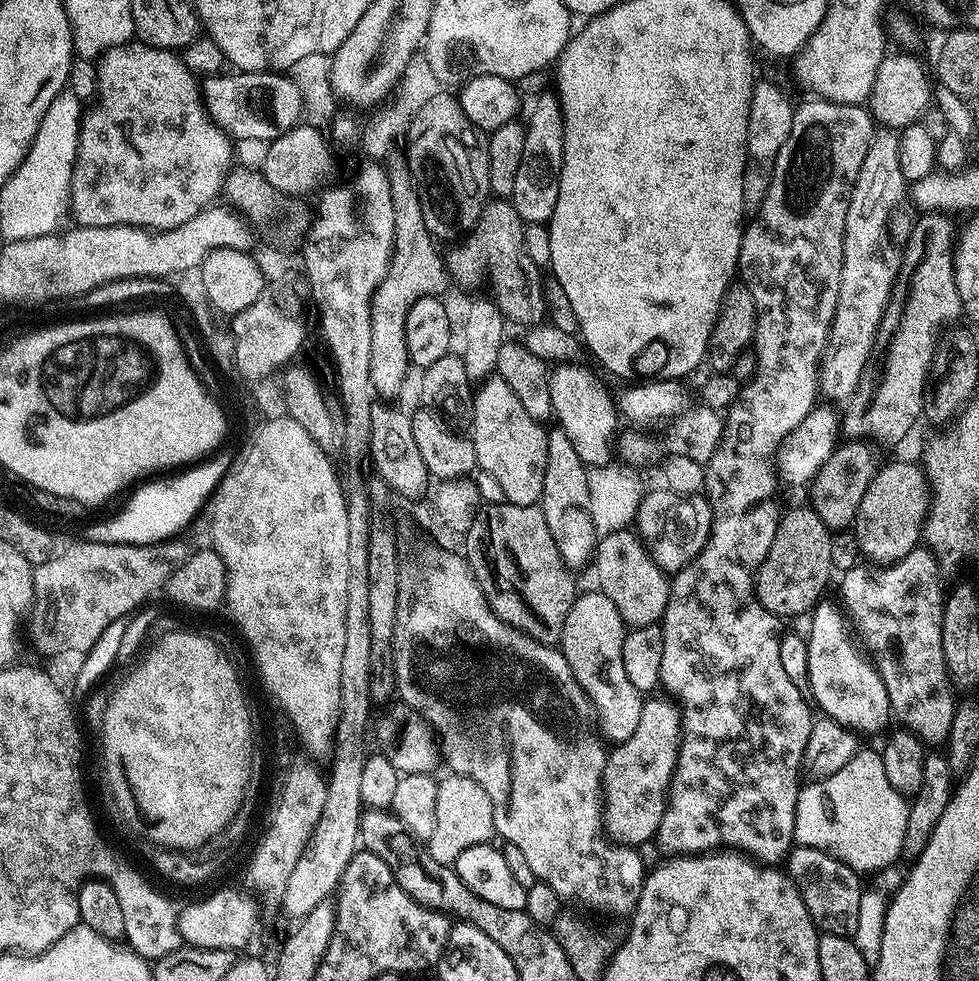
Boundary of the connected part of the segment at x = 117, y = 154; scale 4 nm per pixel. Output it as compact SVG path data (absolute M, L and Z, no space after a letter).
M129 42L126 44L119 44L113 48L107 48L98 57L98 63L96 64L96 97L94 103L91 105L92 109L85 111L80 117L80 133L78 134L78 144L76 146L76 161L72 167L72 189L70 191L70 216L73 216L75 223L82 228L93 228L94 226L122 226L123 224L130 225L131 228L146 228L149 230L155 230L158 232L165 232L171 228L177 228L182 226L182 222L190 222L190 218L194 218L198 213L204 211L213 203L212 200L215 196L221 195L224 180L228 177L230 169L233 167L234 161L232 161L232 147L234 147L233 141L224 132L222 132L217 124L211 120L208 116L208 111L204 109L204 98L202 95L201 85L198 83L197 77L193 73L188 71L186 65L180 60L179 55L175 51L166 48L152 48L148 44L142 44L139 42Z

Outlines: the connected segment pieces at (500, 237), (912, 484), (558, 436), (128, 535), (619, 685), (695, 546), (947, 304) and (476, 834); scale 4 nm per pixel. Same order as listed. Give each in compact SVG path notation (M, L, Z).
M504 198L491 199L472 231L463 237L464 244L457 243L452 253L447 253L451 275L464 288L476 288L488 280L490 299L496 304L505 321L523 326L541 323L546 316L543 292L544 276L529 258L524 246L524 219L514 210L511 201Z
M896 460L893 464L881 463L870 486L866 486L862 506L858 506L854 537L859 555L876 566L896 564L906 558L906 554L921 543L929 503L930 485L919 463L907 464L904 460Z
M559 426L548 432L548 454L546 456L546 478L544 479L544 493L540 495L538 507L546 514L546 526L550 526L550 534L558 546L558 554L562 554L562 562L567 568L579 570L593 563L598 537L594 526L594 519L590 512L590 491L587 482L589 465L578 458L578 450L570 443L570 438Z
M213 455L195 466L185 467L179 474L152 478L141 483L117 516L108 516L90 525L82 533L83 539L103 544L162 544L179 537L179 532L199 514L200 507L209 503L212 493L220 487L220 480L231 468L233 457L220 455Z
M581 591L570 606L570 614L566 614L564 629L558 641L558 647L574 678L596 709L601 737L613 745L621 744L626 738L630 738L630 734L634 734L638 718L642 718L642 706L645 702L645 697L634 690L634 685L626 674L626 666L622 666L625 631L626 625L622 614L618 614L618 606L614 606L614 602L610 602L604 592Z
M669 490L662 492L645 491L636 508L634 531L644 542L645 548L652 556L652 561L666 574L682 571L706 546L712 511L703 495L683 496Z
M924 214L919 218L921 220L917 219L913 223L908 245L904 247L900 273L896 285L892 288L888 305L884 308L872 353L862 370L862 378L854 394L846 402L843 409L845 412L842 412L842 432L852 442L871 442L873 445L896 444L899 440L907 438L908 431L916 424L916 419L919 416L921 418L925 411L926 385L930 380L936 341L945 325L955 321L952 319L956 315L959 317L962 312L958 286L954 282L954 232L952 236L952 224L948 221L951 219L944 214Z
M448 774L438 783L438 798L434 806L434 834L426 842L428 853L434 862L455 865L456 859L470 846L487 844L496 836L494 826L494 806L490 794L469 776Z

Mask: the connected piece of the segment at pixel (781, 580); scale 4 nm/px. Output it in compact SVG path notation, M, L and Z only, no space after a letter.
M810 506L804 508L792 508L780 517L780 524L774 534L774 542L770 542L770 554L762 562L762 566L756 571L756 597L770 610L770 614L787 618L787 616L800 616L811 613L817 604L821 603L824 591L828 588L828 579L834 575L831 564L831 548L833 533L818 518L818 514Z

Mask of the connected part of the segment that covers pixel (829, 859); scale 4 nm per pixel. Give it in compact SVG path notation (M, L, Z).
M796 846L786 857L786 871L802 902L806 902L810 918L823 935L854 936L858 927L858 906L862 891L861 873L857 869L838 862L838 858L829 852Z

